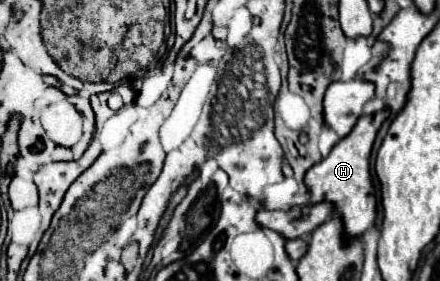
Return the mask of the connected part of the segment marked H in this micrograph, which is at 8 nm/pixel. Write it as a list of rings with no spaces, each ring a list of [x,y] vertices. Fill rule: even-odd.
[[[387,108],[369,116],[361,116],[355,128],[345,138],[341,138],[339,144],[333,146],[329,156],[323,158],[319,164],[315,164],[305,176],[305,184],[311,190],[311,202],[313,204],[323,200],[333,202],[337,208],[337,214],[343,218],[347,236],[361,236],[375,222],[377,200],[375,200],[375,186],[369,170],[369,156],[371,156],[377,130],[387,116],[389,116]]]

